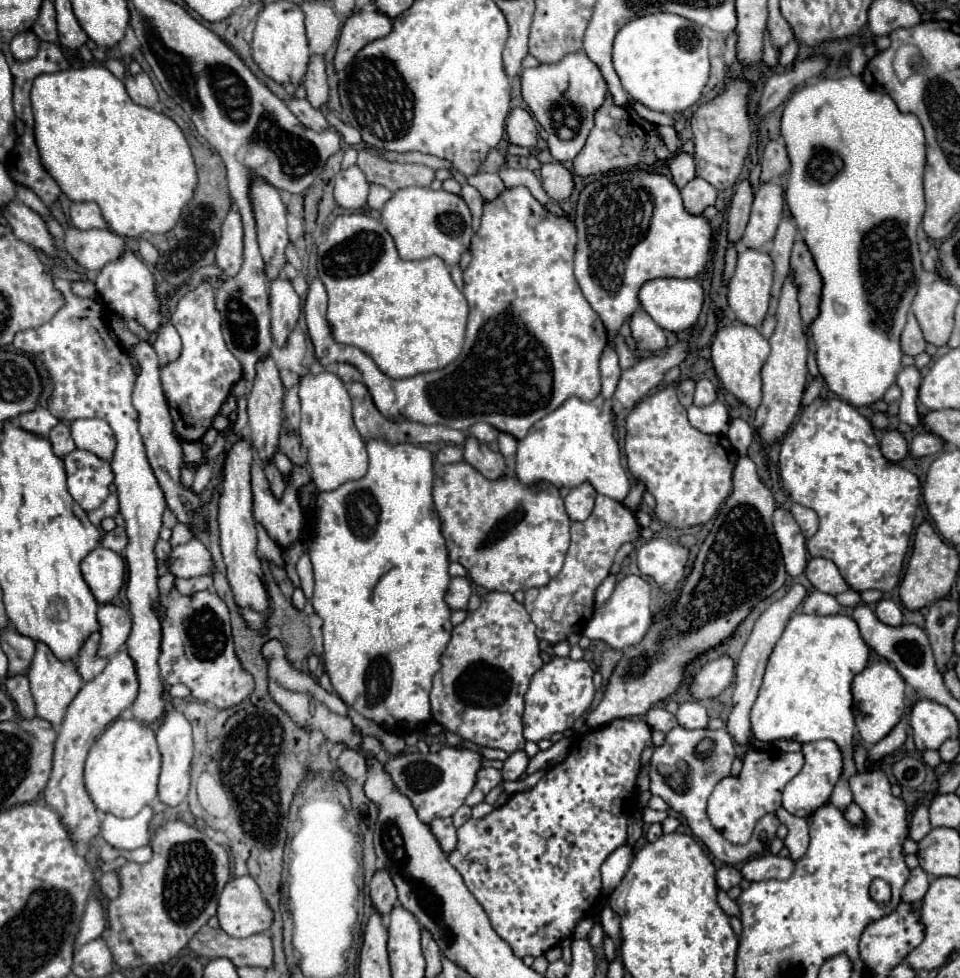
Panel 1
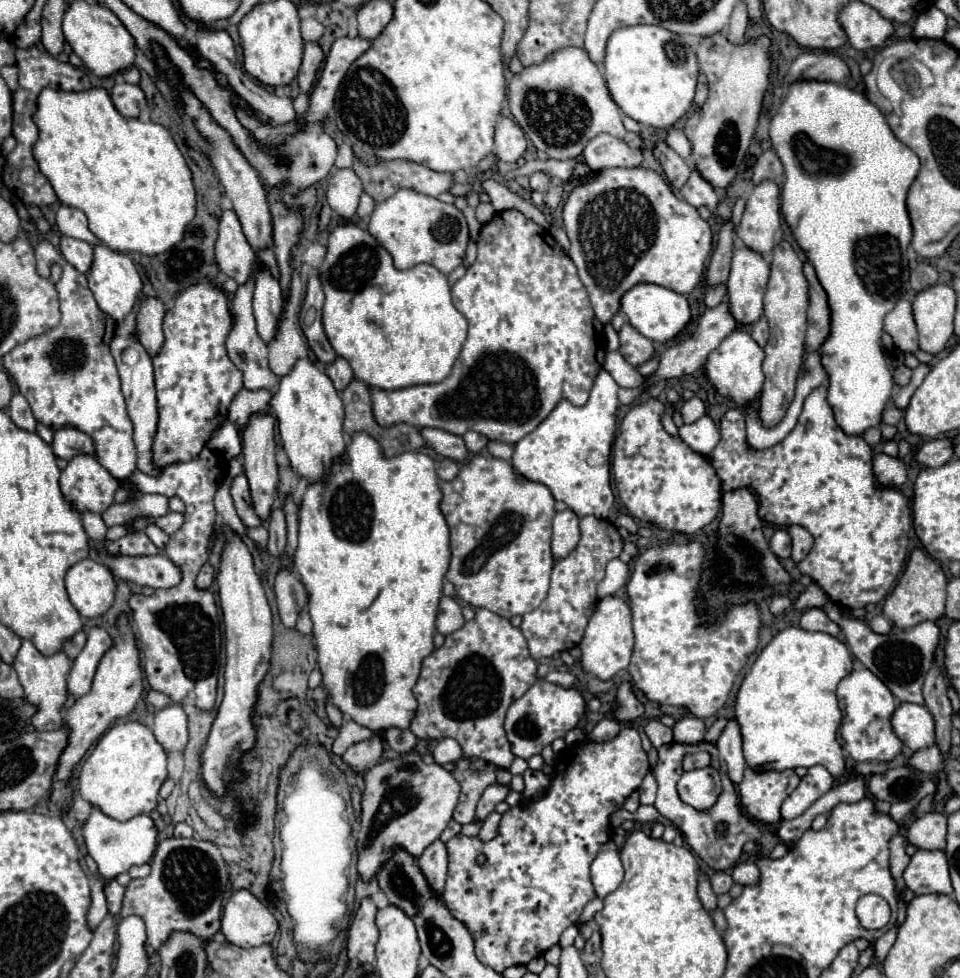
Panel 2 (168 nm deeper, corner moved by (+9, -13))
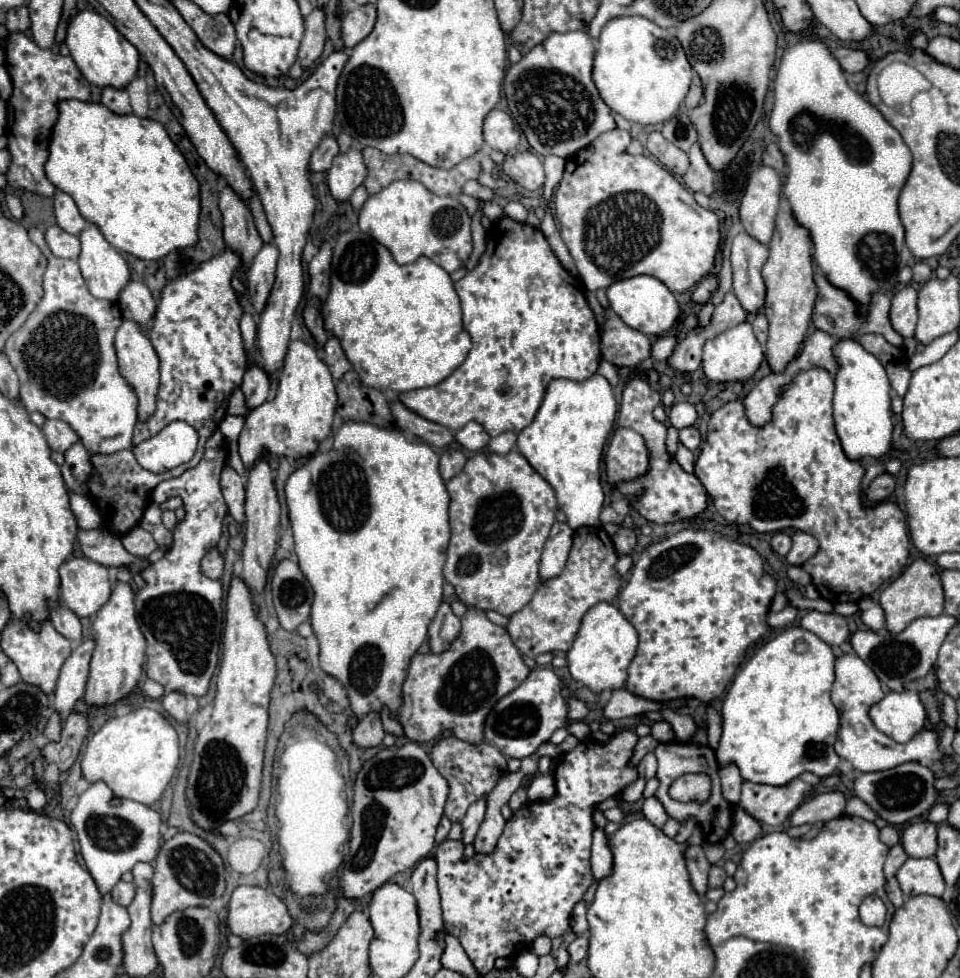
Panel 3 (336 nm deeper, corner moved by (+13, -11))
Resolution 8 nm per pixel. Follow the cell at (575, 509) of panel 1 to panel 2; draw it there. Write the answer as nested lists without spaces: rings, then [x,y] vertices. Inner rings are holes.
[[[571,508],[557,512],[553,518],[553,540],[551,540],[553,556],[555,558],[567,556],[577,542],[579,542],[579,516]]]

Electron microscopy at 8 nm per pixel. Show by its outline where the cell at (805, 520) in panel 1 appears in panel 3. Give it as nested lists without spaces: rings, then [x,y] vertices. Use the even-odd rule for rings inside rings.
[[[795,532],[795,534],[793,534],[793,548],[791,548],[791,552],[787,554],[787,562],[789,562],[789,564],[795,564],[795,566],[801,566],[801,564],[805,564],[811,556],[815,556],[817,550],[819,550],[819,542],[817,542],[811,534]]]

